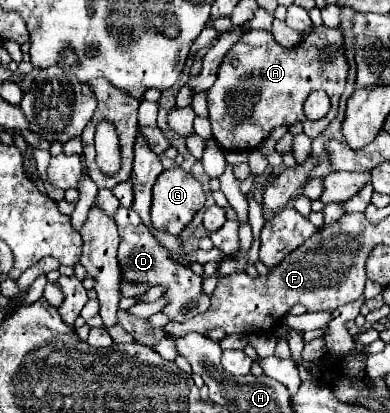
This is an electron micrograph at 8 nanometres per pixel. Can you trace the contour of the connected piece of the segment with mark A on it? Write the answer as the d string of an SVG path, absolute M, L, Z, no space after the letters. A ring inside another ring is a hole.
M337 27L313 29L297 49L283 49L267 31L245 31L223 57L217 81L207 91L213 137L227 151L249 151L259 147L275 127L295 121L303 123L305 135L317 137L335 119L345 85L347 61L343 35ZM317 89L329 95L331 109L323 119L309 121L303 115L303 103Z

